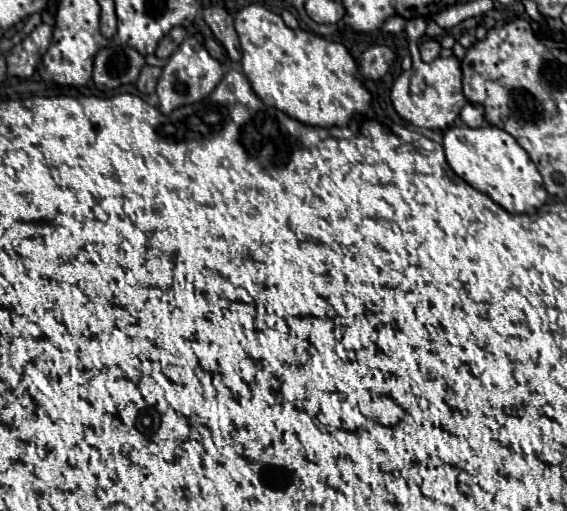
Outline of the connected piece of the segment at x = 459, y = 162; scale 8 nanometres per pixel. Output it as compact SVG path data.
M467 125L449 127L445 131L443 149L449 167L461 179L465 179L477 191L489 195L509 213L535 213L549 199L543 187L541 173L529 159L527 151L507 131L499 127L491 125L479 129L471 129Z

